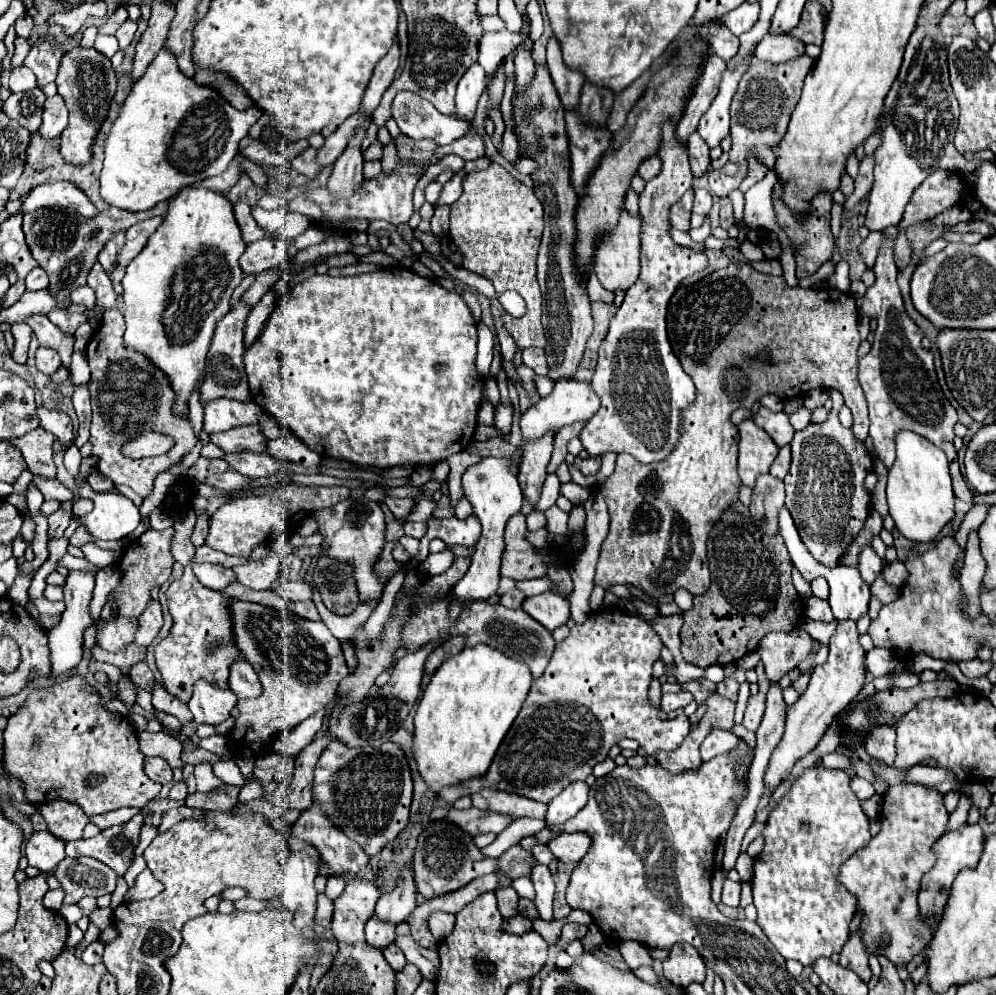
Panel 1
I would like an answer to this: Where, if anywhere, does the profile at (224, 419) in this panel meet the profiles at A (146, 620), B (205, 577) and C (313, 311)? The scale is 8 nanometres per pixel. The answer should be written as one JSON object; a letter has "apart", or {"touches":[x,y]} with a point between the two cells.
{"A":"apart","B":"apart","C":{"touches":[257,404]}}

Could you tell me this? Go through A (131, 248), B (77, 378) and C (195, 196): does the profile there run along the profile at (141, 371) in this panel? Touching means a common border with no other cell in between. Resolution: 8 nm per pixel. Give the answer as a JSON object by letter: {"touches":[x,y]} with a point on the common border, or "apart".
{"A":"apart","B":{"touches":[88,367]},"C":{"touches":[151,362]}}

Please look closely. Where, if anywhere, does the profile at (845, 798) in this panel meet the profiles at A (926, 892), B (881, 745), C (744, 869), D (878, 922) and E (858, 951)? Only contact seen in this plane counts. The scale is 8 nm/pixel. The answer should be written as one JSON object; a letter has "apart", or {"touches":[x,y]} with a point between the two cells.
{"A":"apart","B":"apart","C":{"touches":[752,869]},"D":{"touches":[838,872]},"E":{"touches":[843,945]}}

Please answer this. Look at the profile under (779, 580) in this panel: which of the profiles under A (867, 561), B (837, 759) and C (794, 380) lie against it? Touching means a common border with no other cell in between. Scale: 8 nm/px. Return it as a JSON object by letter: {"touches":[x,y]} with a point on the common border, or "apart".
{"A":"apart","B":"apart","C":{"touches":[706,549]}}

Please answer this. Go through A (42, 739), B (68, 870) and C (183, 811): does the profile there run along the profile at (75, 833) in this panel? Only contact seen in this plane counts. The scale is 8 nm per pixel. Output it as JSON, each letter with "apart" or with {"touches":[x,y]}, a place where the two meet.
{"A":{"touches":[69,802]},"B":"apart","C":"apart"}

